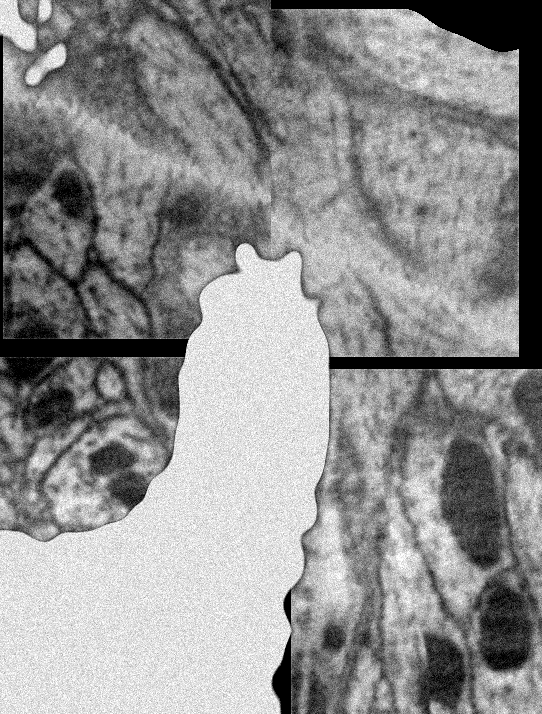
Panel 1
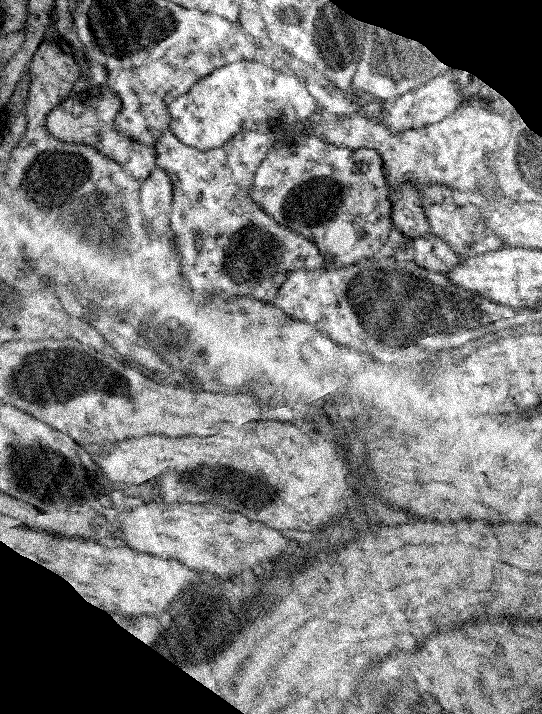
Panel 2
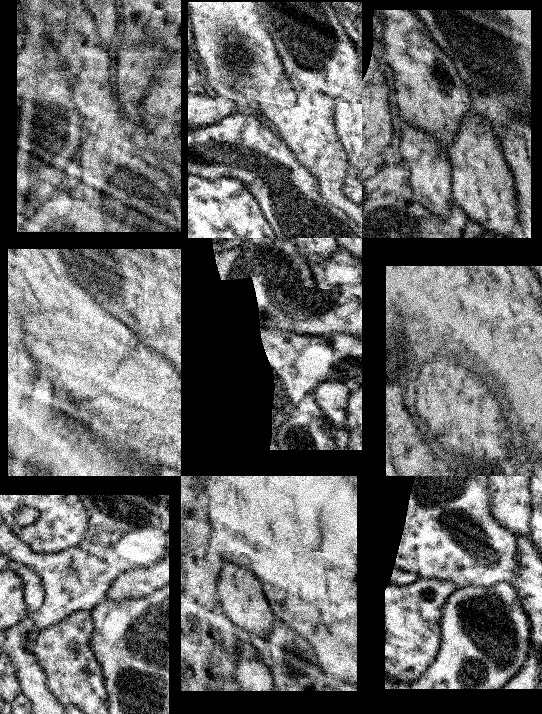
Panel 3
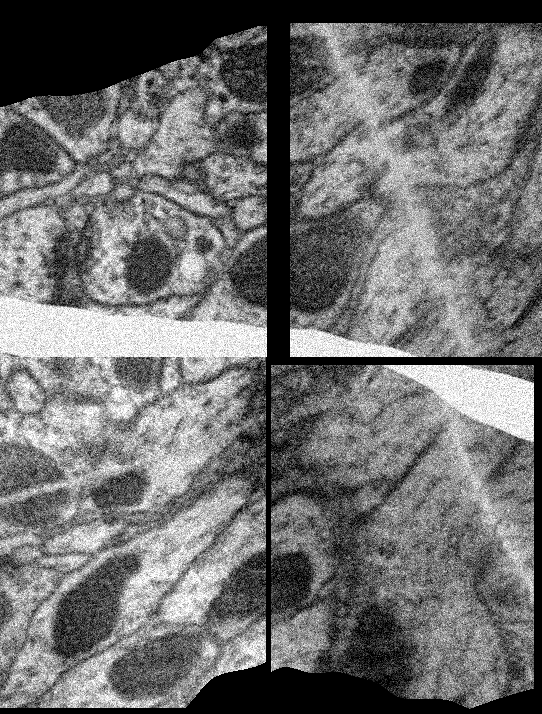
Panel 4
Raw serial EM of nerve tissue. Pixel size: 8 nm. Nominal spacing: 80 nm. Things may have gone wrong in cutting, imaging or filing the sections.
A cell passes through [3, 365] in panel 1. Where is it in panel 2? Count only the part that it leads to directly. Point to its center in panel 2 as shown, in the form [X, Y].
[529, 224]

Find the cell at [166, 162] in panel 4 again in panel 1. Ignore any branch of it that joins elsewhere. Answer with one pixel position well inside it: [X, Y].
[6, 413]

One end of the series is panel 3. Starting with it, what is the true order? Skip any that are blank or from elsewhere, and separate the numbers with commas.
3, 2, 4, 1

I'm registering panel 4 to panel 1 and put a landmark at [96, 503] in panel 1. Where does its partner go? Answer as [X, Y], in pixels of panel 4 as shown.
[125, 240]

